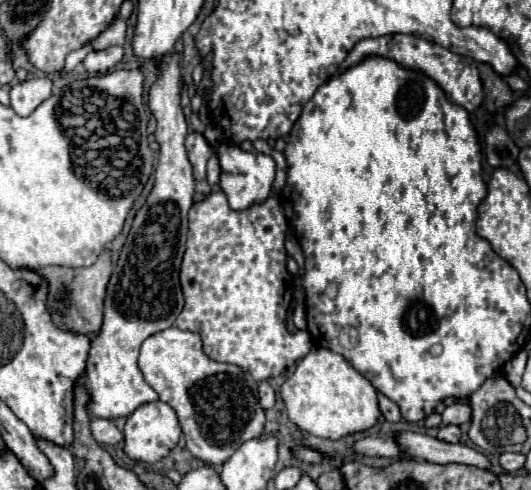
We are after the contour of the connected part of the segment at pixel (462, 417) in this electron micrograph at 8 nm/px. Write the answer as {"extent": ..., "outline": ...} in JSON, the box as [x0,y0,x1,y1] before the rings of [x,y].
{"extent":[441,404,471,424],"outline":[[[451,404],[445,408],[445,412],[441,414],[445,424],[463,424],[471,420],[471,408],[467,404]]]}

